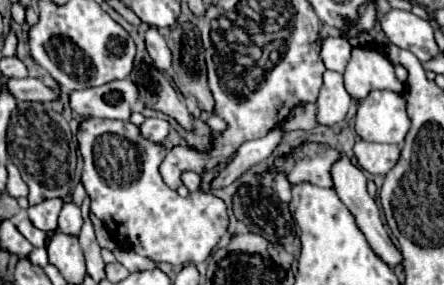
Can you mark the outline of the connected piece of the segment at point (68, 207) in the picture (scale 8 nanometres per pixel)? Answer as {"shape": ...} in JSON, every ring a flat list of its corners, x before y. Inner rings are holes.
{"shape":[[65,202,63,204,63,210,59,214,59,230,65,232,65,234,73,234,77,236,79,230,81,230,81,210,75,202]]}

